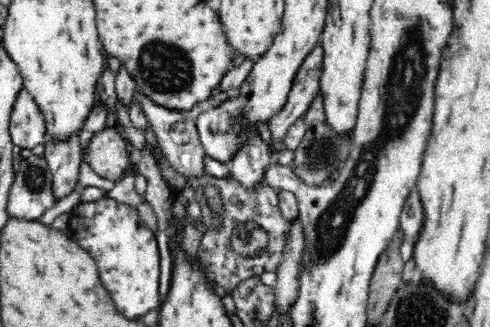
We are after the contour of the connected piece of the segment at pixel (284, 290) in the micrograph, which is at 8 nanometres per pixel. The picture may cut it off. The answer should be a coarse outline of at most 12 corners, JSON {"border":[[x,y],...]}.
{"border":[[291,223],[281,265],[274,271],[274,306],[286,311],[298,290],[301,226]]}

